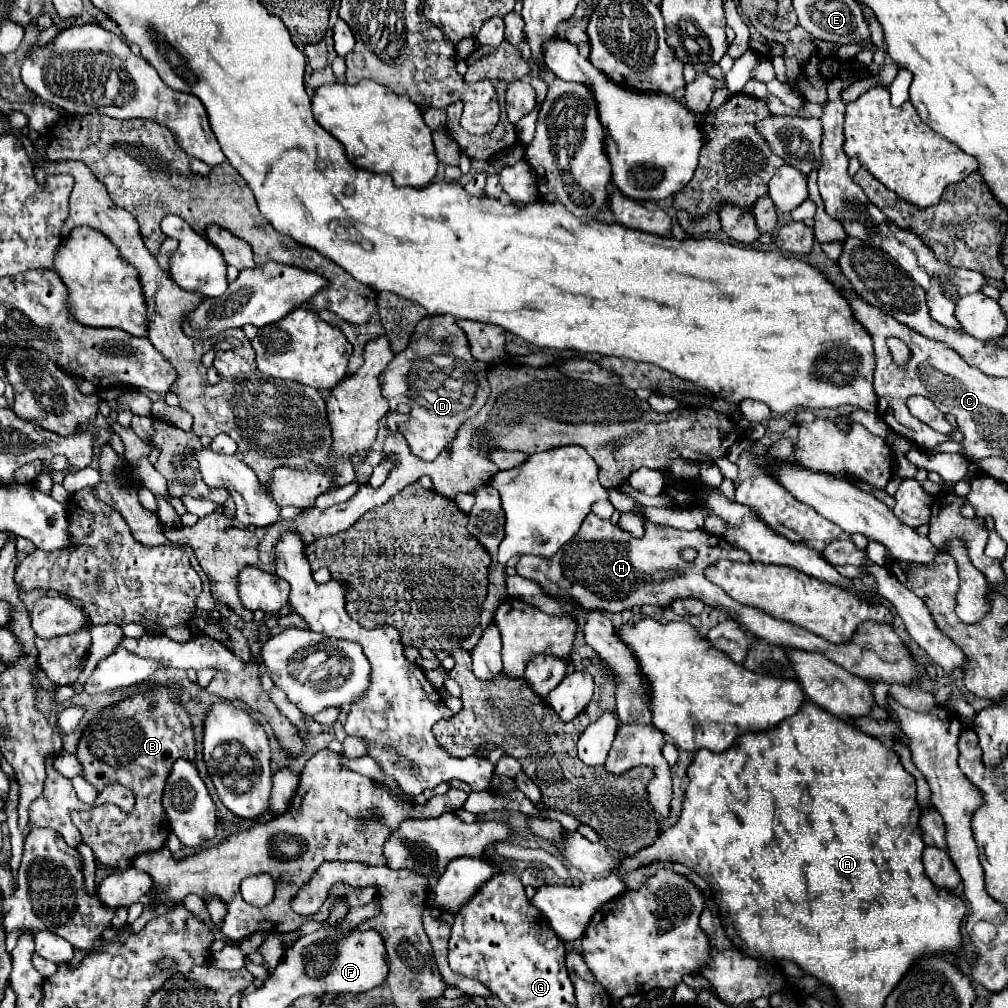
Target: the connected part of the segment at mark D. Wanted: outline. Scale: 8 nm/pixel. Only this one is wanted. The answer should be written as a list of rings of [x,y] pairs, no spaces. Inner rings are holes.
[[[427,315],[416,325],[407,349],[397,353],[383,371],[381,387],[383,397],[389,401],[387,415],[397,411],[401,403],[411,407],[409,421],[399,423],[397,427],[411,451],[427,461],[449,447],[463,421],[473,417],[489,397],[487,365],[471,355],[466,335],[451,315]],[[441,337],[451,343],[441,345]]]

